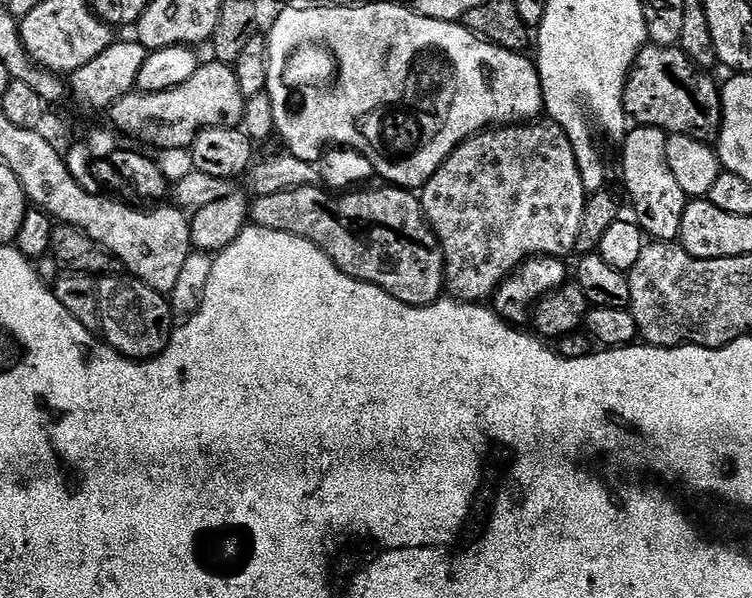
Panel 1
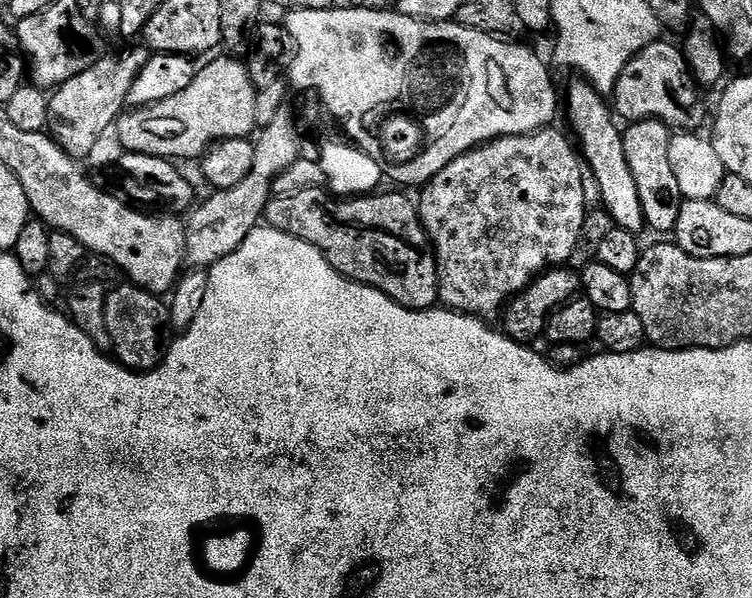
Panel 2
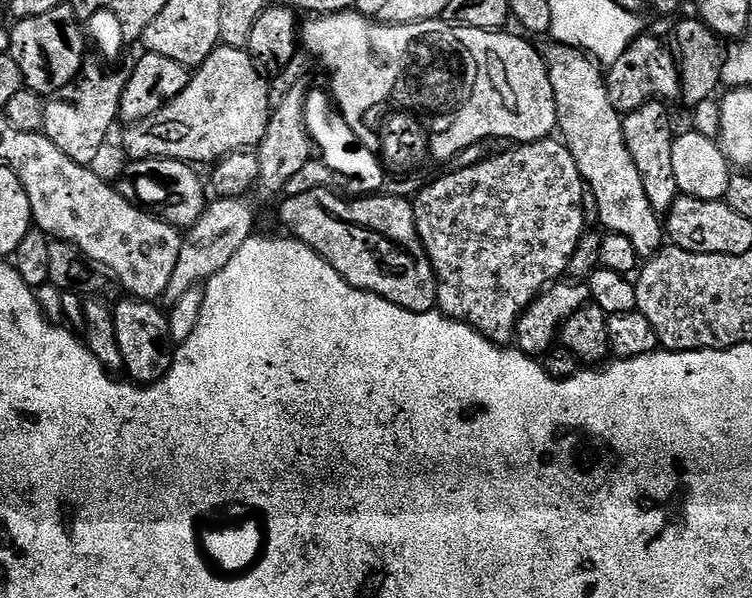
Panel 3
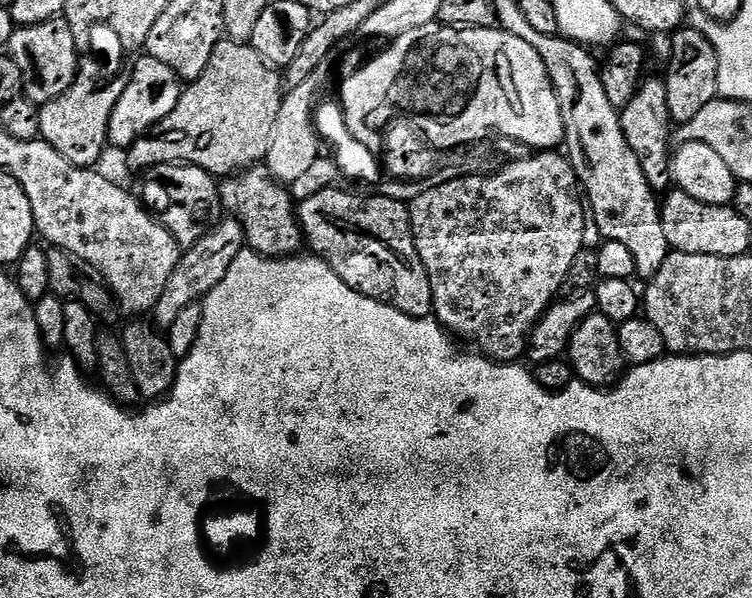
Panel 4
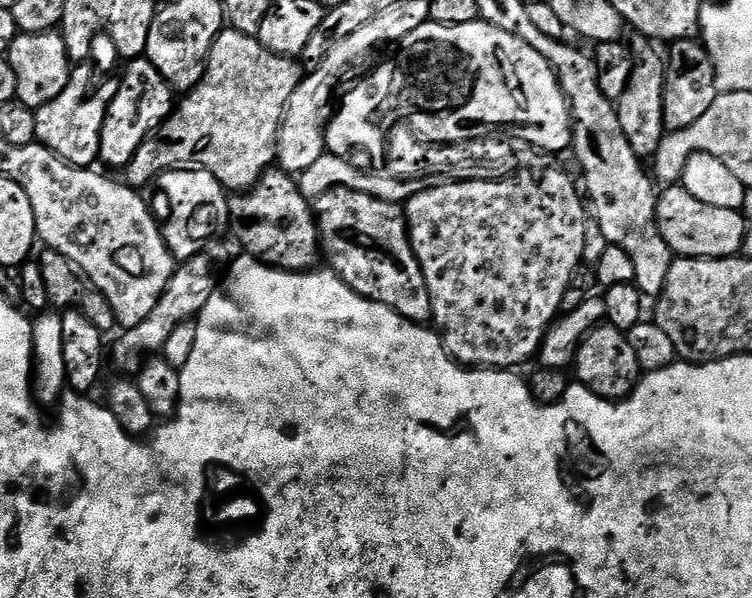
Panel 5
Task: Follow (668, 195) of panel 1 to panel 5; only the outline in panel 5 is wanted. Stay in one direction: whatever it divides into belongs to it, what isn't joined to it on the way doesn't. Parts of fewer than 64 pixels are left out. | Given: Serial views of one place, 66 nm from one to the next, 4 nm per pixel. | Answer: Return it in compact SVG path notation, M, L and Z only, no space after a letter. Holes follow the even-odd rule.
M639 34L633 35L633 40L630 40L630 51L632 54L632 73L630 74L629 81L626 82L626 88L622 90L622 98L615 101L616 113L618 114L618 122L622 122L622 134L626 134L626 142L630 142L630 150L634 150L634 154L641 158L651 158L655 156L658 146L662 142L662 138L666 135L664 127L664 115L662 114L662 98L664 97L664 65L666 63L665 57L656 53L657 45L648 37Z

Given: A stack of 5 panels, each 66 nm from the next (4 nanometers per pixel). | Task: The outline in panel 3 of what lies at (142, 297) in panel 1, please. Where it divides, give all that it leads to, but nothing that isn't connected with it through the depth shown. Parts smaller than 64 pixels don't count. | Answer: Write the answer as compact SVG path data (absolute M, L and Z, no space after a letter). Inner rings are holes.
M122 300L113 307L112 317L114 334L118 334L118 350L122 350L127 379L141 386L158 382L170 370L174 355L172 335L168 329L168 313L163 307L159 308L159 303L150 300Z

